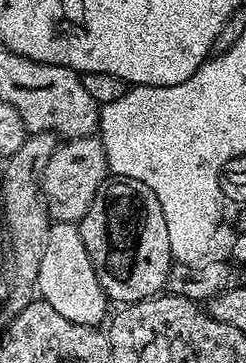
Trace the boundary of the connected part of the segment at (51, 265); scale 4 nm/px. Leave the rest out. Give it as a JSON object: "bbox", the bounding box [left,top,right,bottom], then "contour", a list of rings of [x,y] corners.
{"bbox":[35,222,110,325],"contour":[[[56,222],[49,227],[42,240],[40,252],[40,269],[36,275],[35,287],[40,288],[39,295],[62,318],[70,318],[70,322],[99,325],[104,315],[109,315],[110,301],[98,282],[98,274],[90,262],[90,254],[82,242],[82,234],[76,224]]]}

